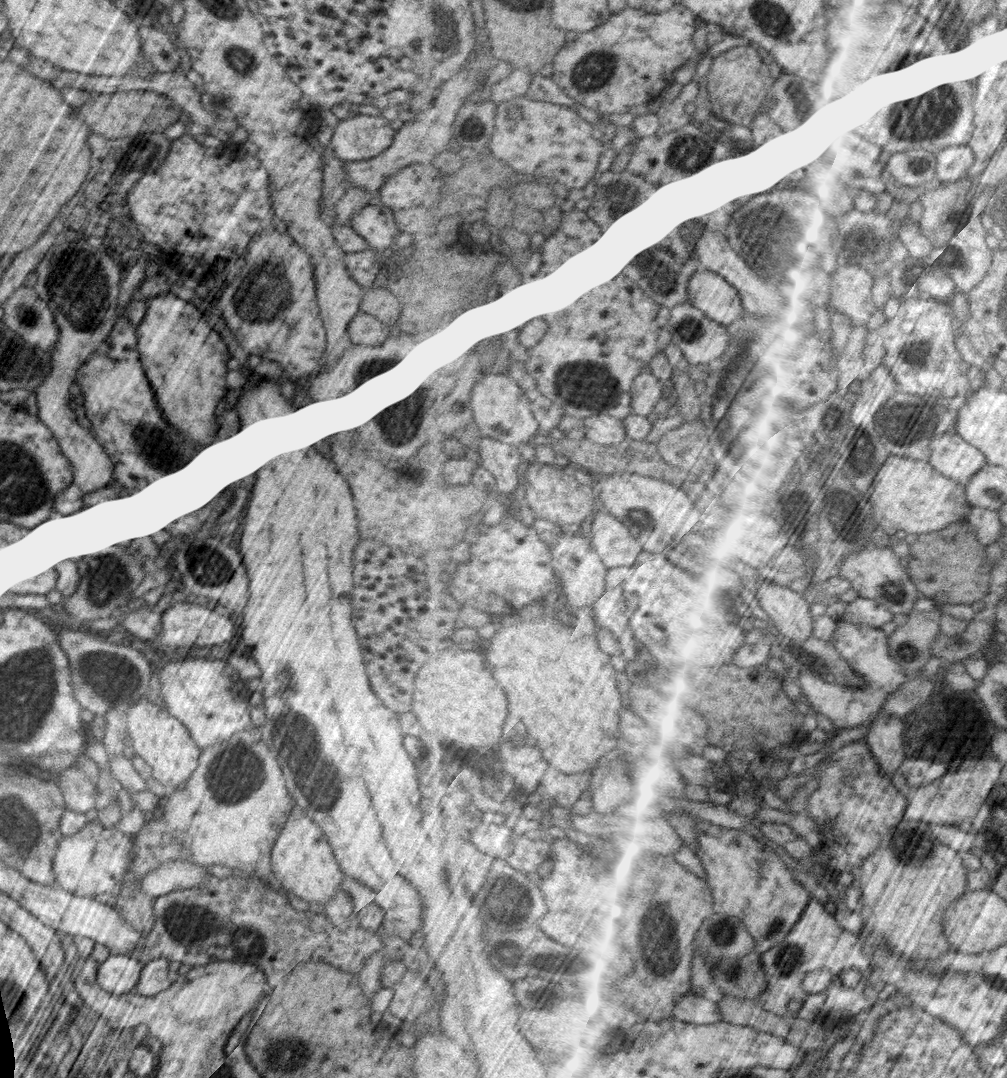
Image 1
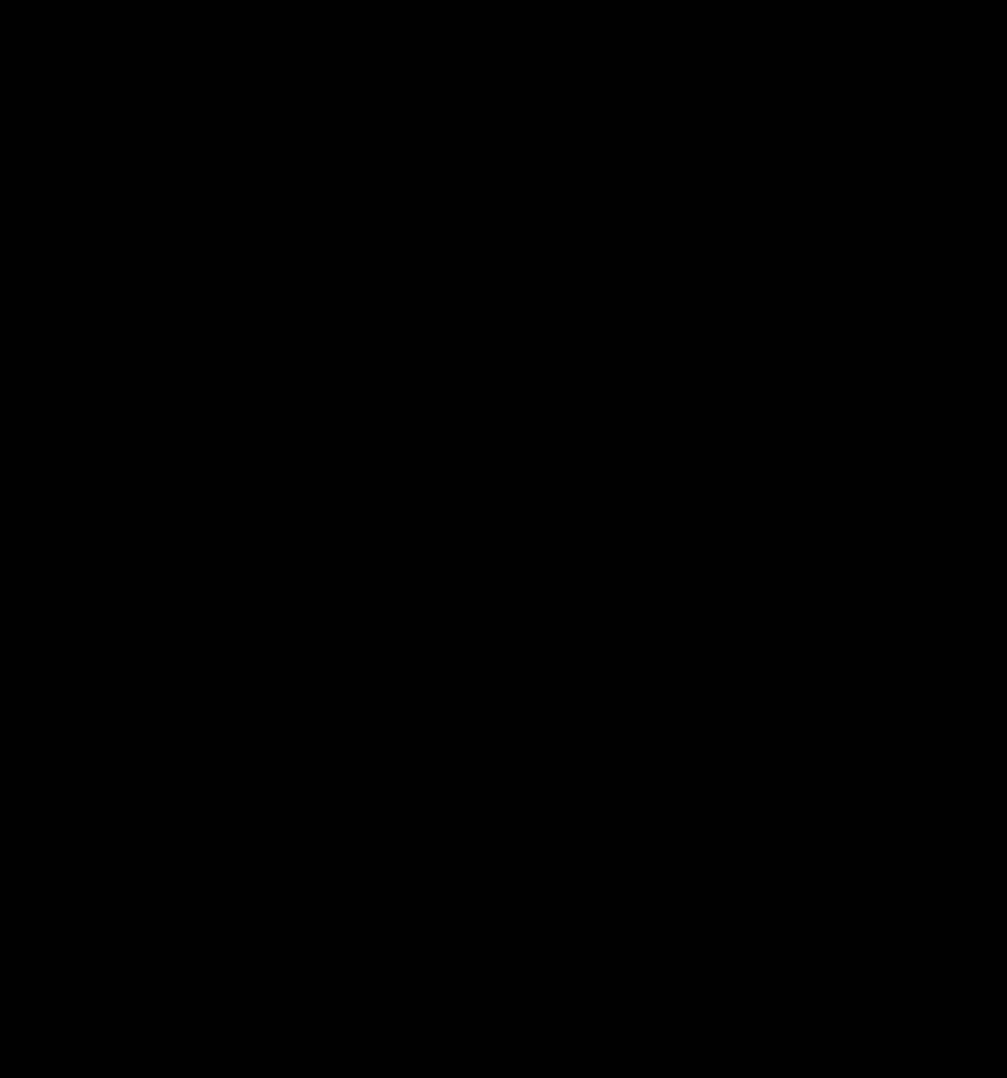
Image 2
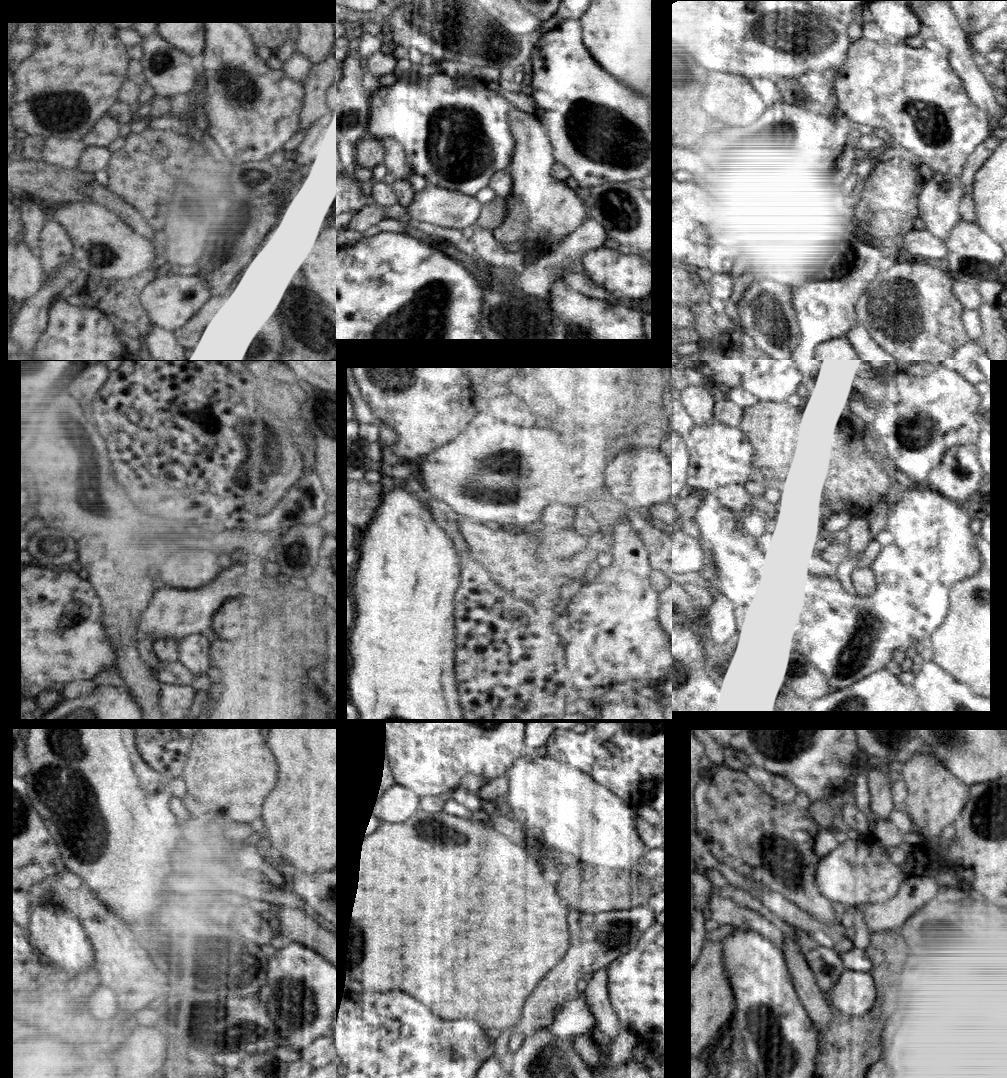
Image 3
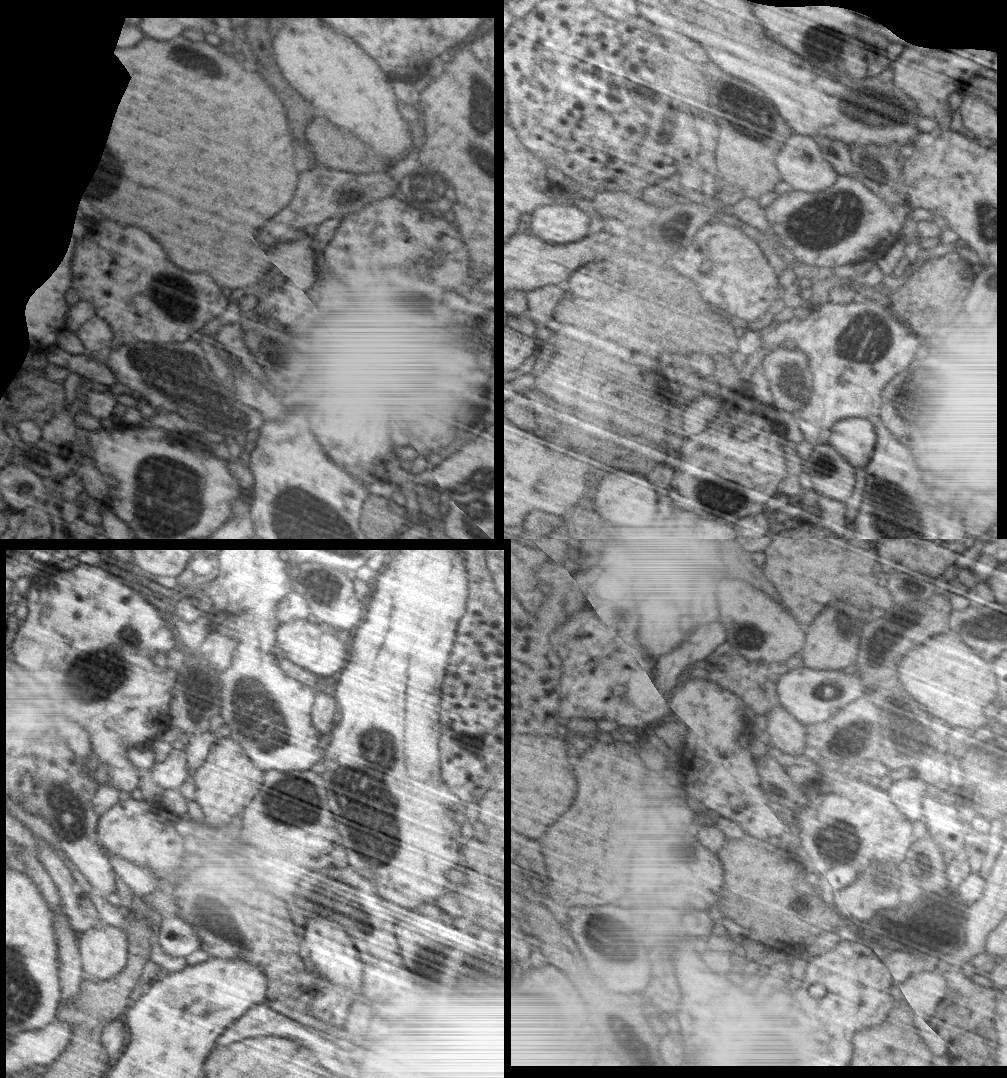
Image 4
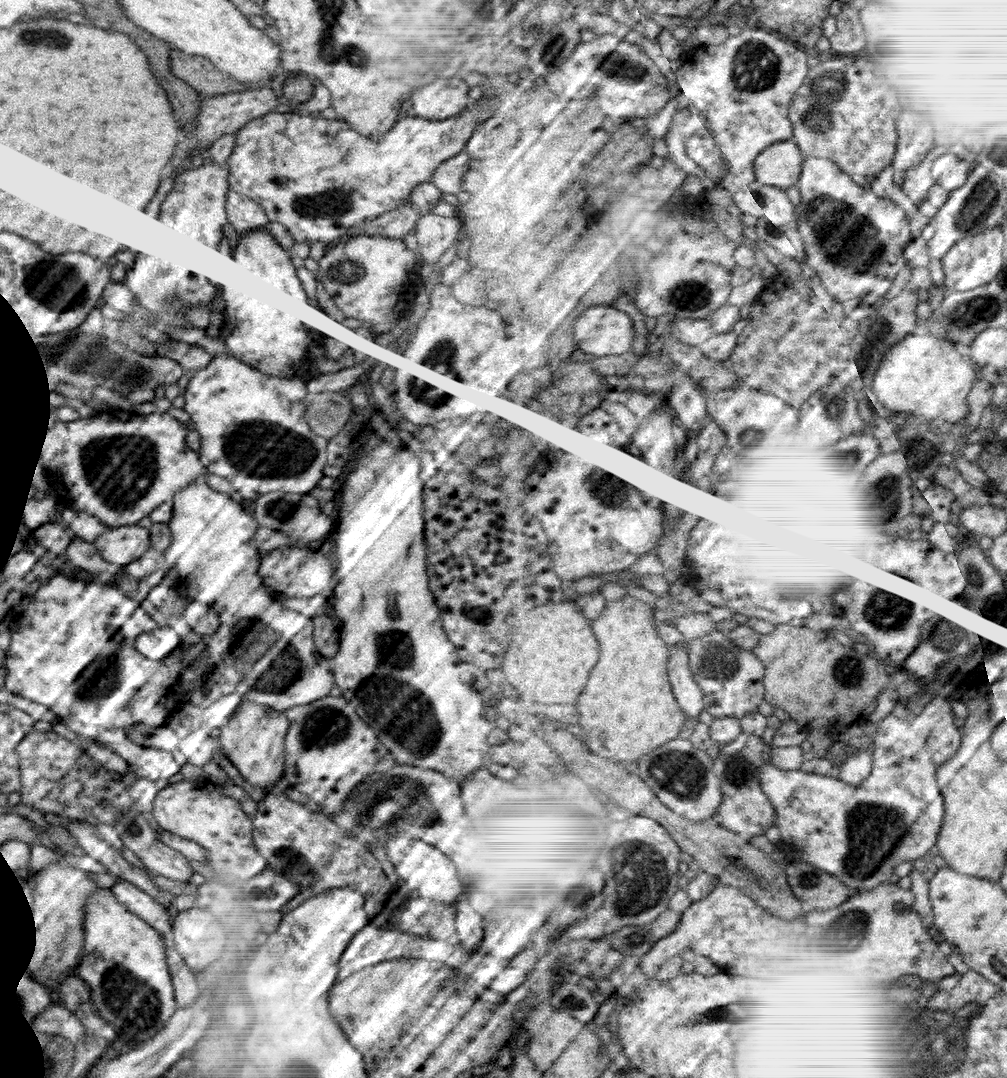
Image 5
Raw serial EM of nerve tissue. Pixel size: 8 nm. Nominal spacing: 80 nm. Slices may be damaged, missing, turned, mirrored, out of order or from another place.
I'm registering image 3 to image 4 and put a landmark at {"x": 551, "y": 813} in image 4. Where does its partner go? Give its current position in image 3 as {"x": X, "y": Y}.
{"x": 259, "y": 794}

